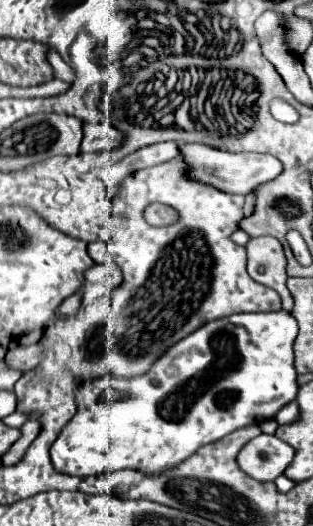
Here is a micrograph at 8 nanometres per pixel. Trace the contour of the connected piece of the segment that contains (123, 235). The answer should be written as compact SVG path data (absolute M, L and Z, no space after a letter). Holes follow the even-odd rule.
M175 158L167 164L159 164L155 168L145 168L143 172L131 174L119 186L115 198L111 200L111 204L113 204L113 214L111 214L111 224L109 224L111 240L107 244L109 256L123 270L123 276L125 276L123 284L111 292L113 306L117 310L123 310L125 332L121 336L103 332L103 348L99 348L99 352L95 352L95 356L91 356L91 340L75 340L75 356L79 356L79 360L75 360L75 364L63 364L63 368L61 368L61 372L67 372L67 376L71 376L71 380L75 380L75 384L63 384L63 380L55 380L55 372L51 372L51 368L55 368L55 328L49 328L45 332L47 340L41 340L45 358L35 366L35 374L49 380L49 382L59 384L69 394L75 394L77 388L85 380L103 378L105 374L123 376L123 378L135 378L135 376L147 374L149 368L173 344L177 344L185 336L193 334L197 328L201 328L203 324L207 324L211 320L225 318L225 316L231 316L237 312L281 310L281 296L275 290L255 282L247 274L245 248L237 246L229 240L231 232L237 230L237 222L243 218L243 202L245 202L245 196L225 194L225 192L219 192L217 188L209 188L207 184L189 180L185 176L185 162L181 158ZM151 202L175 206L175 210L181 216L179 222L173 226L165 226L165 228L149 226L141 214L143 214L145 206Z

